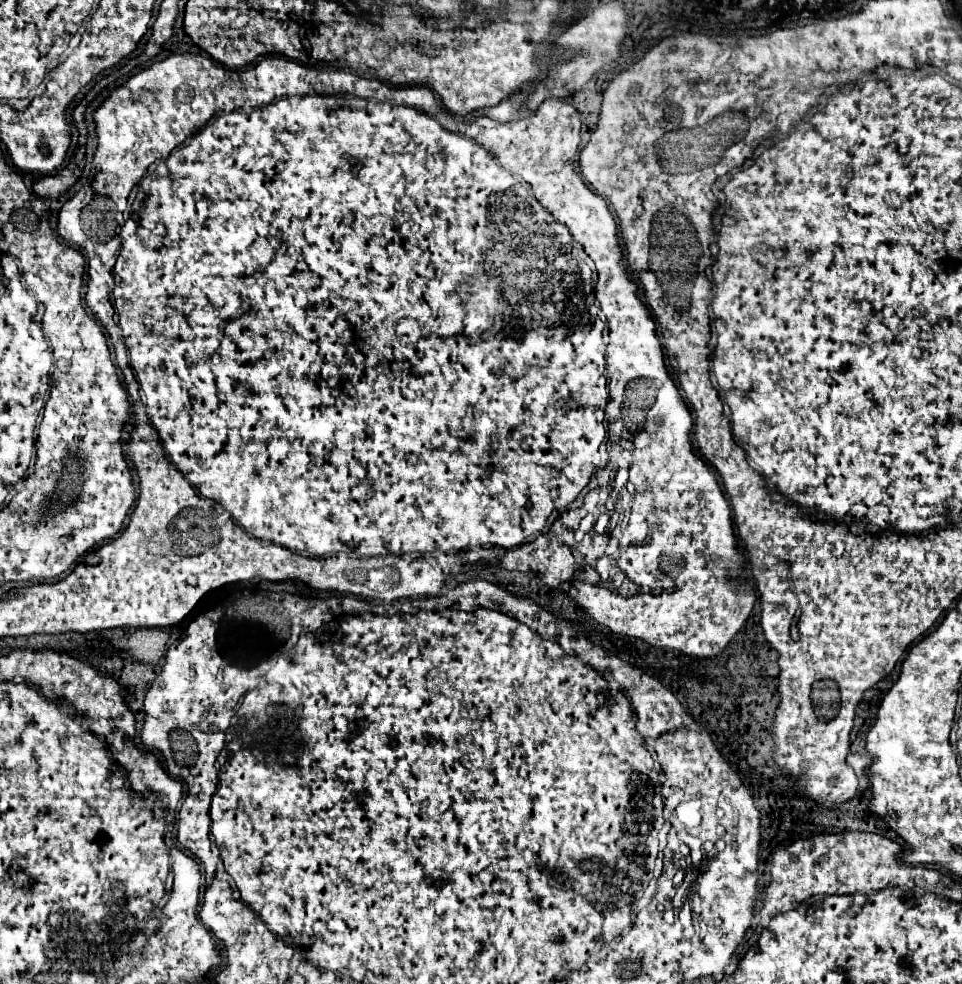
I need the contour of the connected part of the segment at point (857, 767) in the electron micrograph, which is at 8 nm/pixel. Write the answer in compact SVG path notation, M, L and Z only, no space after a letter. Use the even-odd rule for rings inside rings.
M850 753L847 756L846 762L848 766L852 766L852 770L854 770L856 774L866 774L866 768L870 766L870 756L868 756L867 753Z

